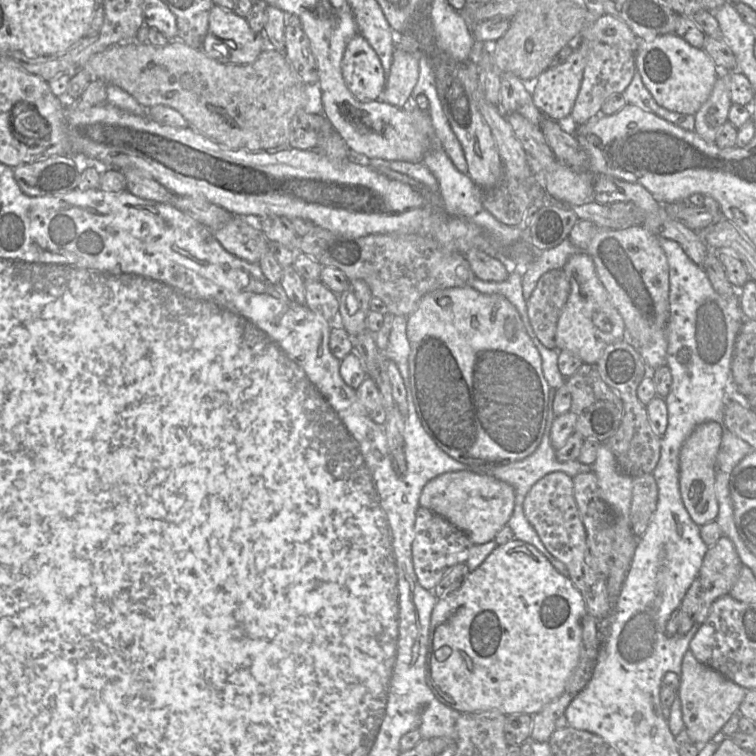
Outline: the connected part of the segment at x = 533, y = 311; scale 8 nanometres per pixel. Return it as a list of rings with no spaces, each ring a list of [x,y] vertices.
[[[561,269],[544,273],[527,300],[527,312],[539,341],[548,349],[556,348],[556,330],[571,291],[568,276]]]

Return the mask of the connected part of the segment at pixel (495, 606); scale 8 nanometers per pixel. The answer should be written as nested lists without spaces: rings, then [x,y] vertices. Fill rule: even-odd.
[[[517,539],[503,545],[497,545],[478,568],[468,573],[458,589],[437,599],[430,622],[426,669],[427,684],[441,703],[460,713],[499,711],[504,715],[535,715],[563,693],[572,671],[579,662],[582,650],[580,620],[585,614],[587,614],[587,608],[580,591],[574,586],[570,578],[559,573],[534,546]]]

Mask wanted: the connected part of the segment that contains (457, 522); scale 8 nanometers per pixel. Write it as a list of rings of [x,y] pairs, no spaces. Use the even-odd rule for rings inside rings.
[[[454,471],[431,479],[422,490],[419,504],[464,532],[474,545],[482,545],[494,540],[498,531],[507,526],[514,510],[515,492],[511,485],[491,475]]]

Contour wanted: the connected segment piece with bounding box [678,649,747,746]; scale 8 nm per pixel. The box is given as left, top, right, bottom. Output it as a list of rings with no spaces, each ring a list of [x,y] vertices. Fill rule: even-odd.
[[[689,649],[685,652],[678,696],[685,728],[695,745],[703,746],[721,731],[732,715],[739,712],[739,706],[746,693],[747,689],[700,663]]]

